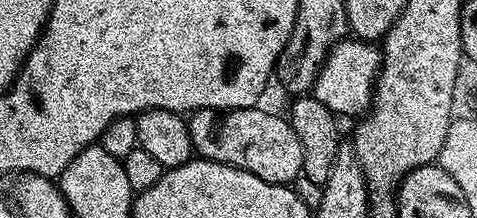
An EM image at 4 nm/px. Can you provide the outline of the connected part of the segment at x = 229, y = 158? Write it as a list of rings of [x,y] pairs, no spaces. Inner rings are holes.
[[[261,106],[228,110],[200,108],[188,117],[188,122],[193,151],[198,157],[247,170],[268,184],[292,185],[302,175],[303,146],[284,115],[264,112]]]

